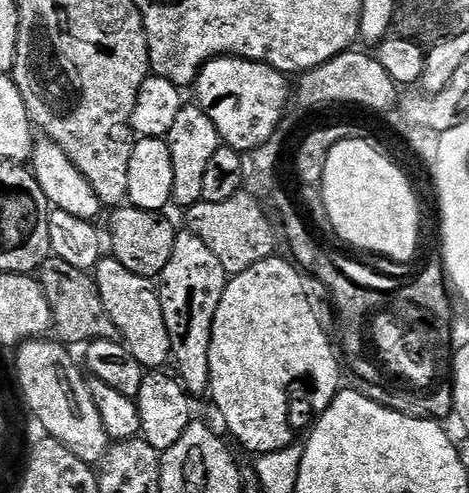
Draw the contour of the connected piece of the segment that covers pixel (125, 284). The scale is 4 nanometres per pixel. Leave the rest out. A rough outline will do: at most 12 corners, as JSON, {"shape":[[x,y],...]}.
{"shape":[[114,258],[95,283],[125,349],[146,370],[170,363],[158,289]]}

